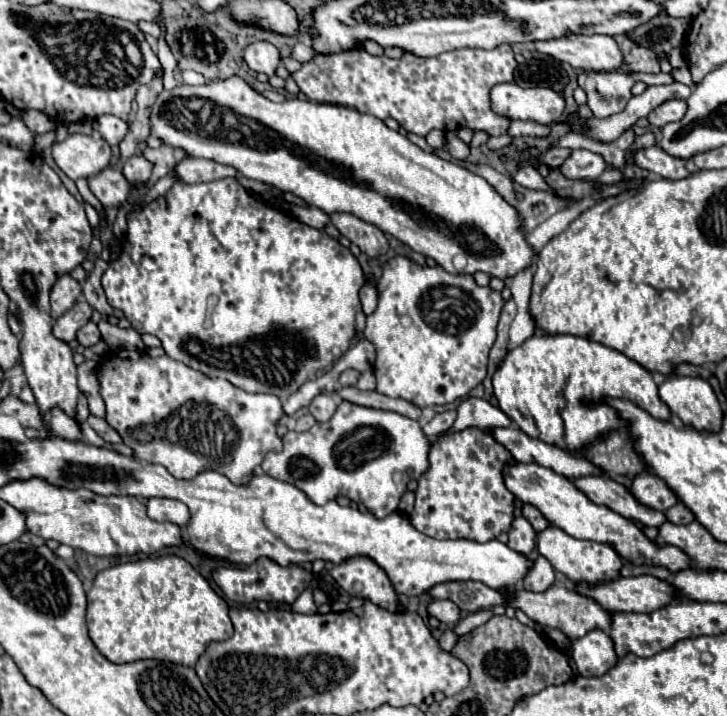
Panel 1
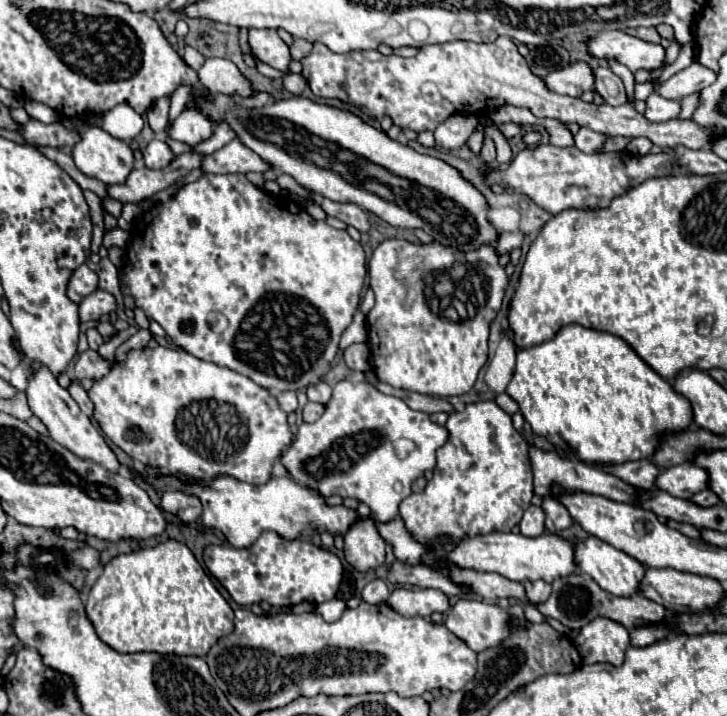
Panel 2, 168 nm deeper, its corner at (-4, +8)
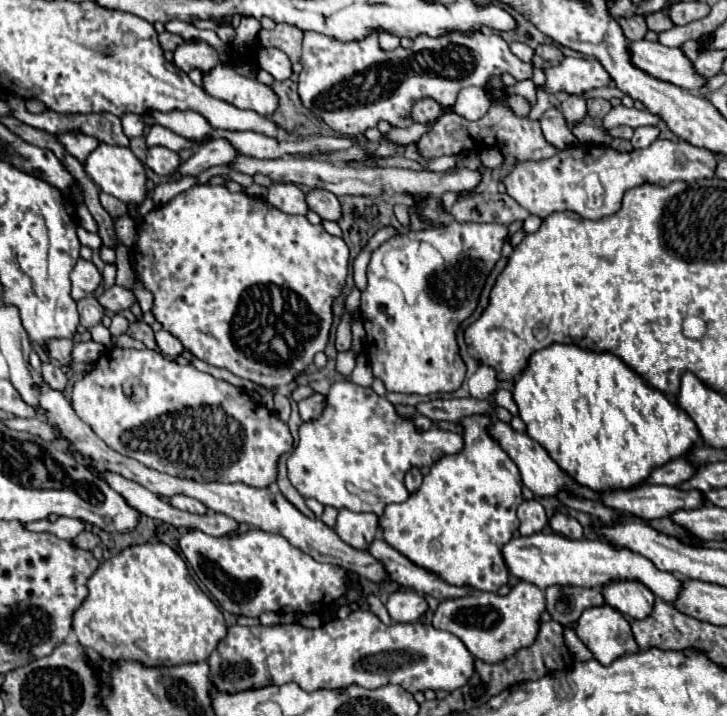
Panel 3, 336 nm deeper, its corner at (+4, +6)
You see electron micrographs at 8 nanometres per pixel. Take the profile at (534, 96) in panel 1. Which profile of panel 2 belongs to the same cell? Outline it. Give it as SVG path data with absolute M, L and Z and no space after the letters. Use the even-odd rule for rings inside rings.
M576 62L562 70L550 72L544 78L544 82L548 90L556 94L566 94L566 96L582 96L584 90L594 90L592 68L584 62Z

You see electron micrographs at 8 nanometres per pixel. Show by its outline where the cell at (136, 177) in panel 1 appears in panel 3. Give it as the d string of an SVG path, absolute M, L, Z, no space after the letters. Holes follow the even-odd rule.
M156 146L148 150L148 158L146 158L146 166L156 172L162 178L172 178L178 172L178 164L182 164L178 152L172 152L168 148Z

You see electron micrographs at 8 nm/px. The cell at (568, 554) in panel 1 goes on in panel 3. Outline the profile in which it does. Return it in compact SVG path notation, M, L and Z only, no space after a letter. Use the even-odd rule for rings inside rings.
M632 580L610 582L604 586L602 594L610 606L614 606L616 610L634 620L644 620L646 616L650 616L654 608L654 594L640 582Z

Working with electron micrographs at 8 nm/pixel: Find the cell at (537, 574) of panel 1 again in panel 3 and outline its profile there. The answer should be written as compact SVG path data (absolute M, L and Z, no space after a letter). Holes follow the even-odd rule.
M520 582L506 596L494 592L474 592L474 594L478 596L442 600L434 612L432 626L436 630L444 630L458 636L472 652L472 656L488 664L502 662L520 648L528 648L536 640L540 614L546 610L544 592L538 586L530 582Z

